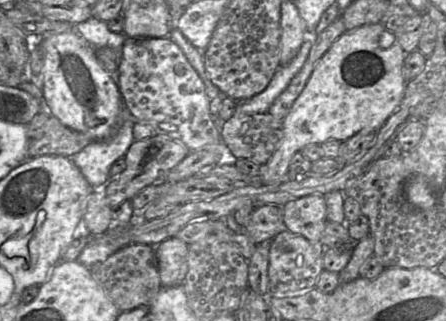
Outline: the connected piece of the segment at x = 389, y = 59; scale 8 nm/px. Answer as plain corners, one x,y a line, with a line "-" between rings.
380,22
375,24
367,24
360,27
357,27
350,31
345,31
330,47
329,49
323,54
323,56
316,62
314,69
308,79
308,81
305,84
304,89
302,90
299,97
295,100
290,112
287,114
287,116
283,120
283,136
280,141
280,144
273,154
272,158
264,165
261,165
260,172
258,177
261,179
263,184
265,185
271,185
271,184
279,184
280,182
283,182
287,179
289,174
289,166
290,162
293,158
293,156
300,152
306,145
309,144
318,144
321,145
328,141
340,141
345,142
352,136
356,135
360,131
378,131
382,125
387,121
389,116
396,110
398,107
407,82
405,81
403,77
403,63
405,56
408,53
403,50
401,47
396,35
389,29
386,28
386,26

